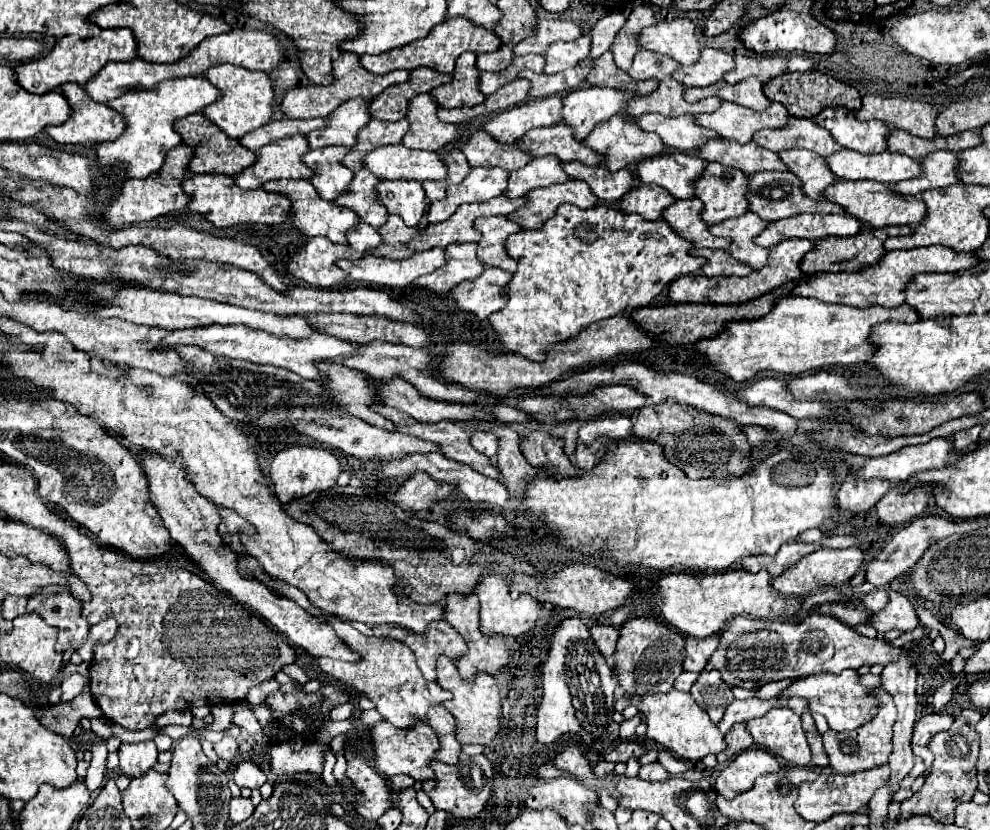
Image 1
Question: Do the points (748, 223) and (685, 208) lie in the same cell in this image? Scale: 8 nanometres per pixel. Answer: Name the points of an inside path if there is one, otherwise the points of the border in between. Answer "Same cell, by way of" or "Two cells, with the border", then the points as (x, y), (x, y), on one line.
Two cells, with the border (709, 226), (712, 235), (715, 235), (716, 237), (729, 238), (731, 245), (729, 246), (728, 250)

